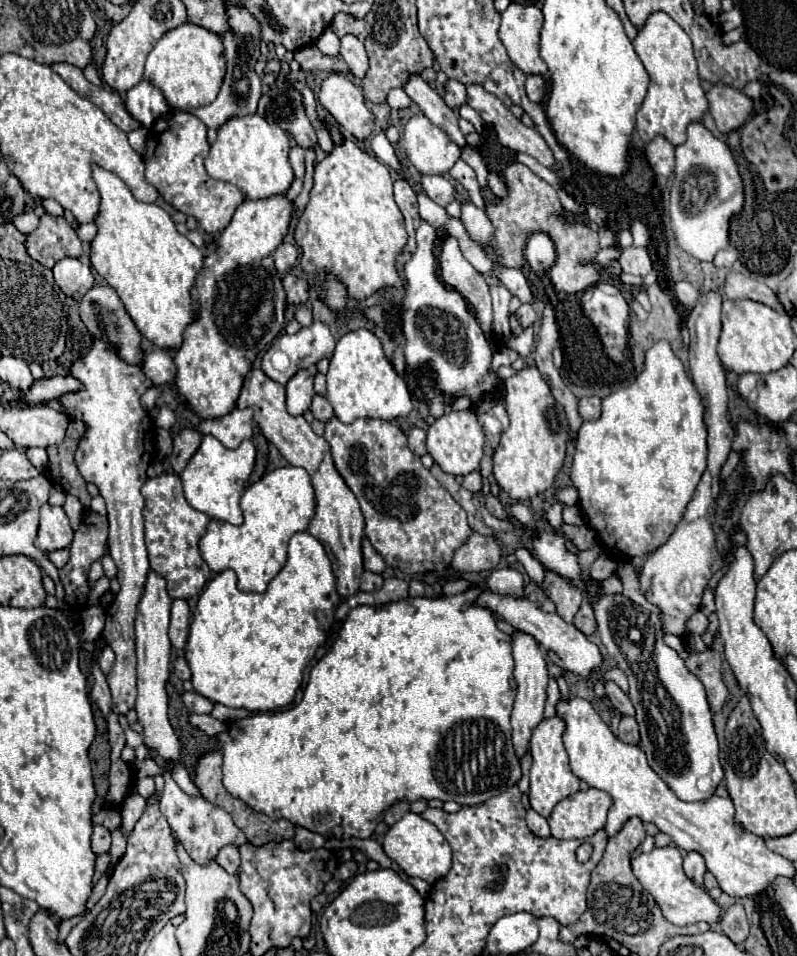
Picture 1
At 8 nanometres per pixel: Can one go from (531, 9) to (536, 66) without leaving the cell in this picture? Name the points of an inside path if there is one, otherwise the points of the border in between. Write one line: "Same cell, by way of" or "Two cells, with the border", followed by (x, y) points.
Same cell, by way of (532, 67)

